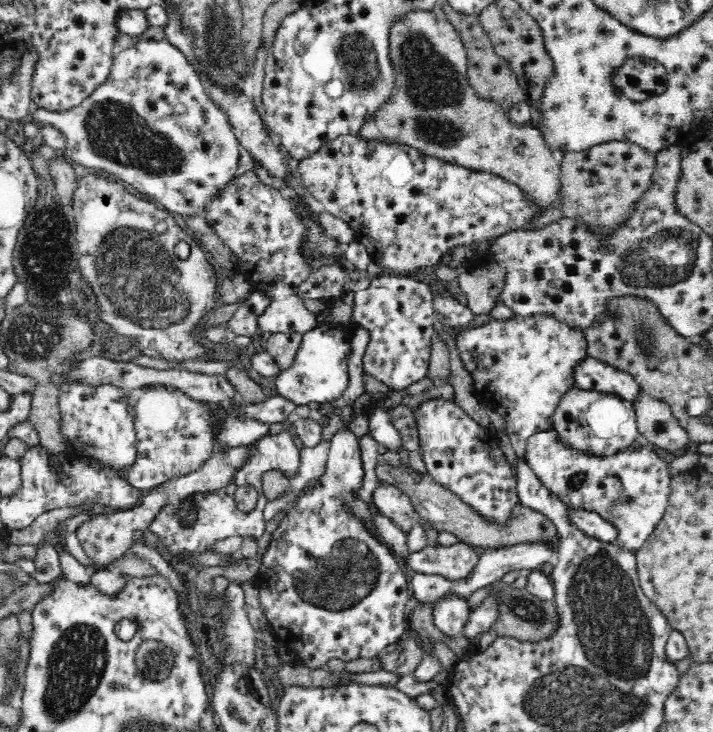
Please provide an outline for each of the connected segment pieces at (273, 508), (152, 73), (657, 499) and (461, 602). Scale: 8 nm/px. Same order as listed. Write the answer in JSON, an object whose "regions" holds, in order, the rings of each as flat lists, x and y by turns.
{"regions":[[[340,415,340,422,330,436,324,437,318,446,304,445,300,449,300,466,297,473,291,477,287,491,276,502,265,504,263,514,266,519,272,519,273,515,280,510,289,511,296,506,296,500,304,492,304,488,308,488,312,480,320,478,325,473,333,436,340,431,348,430,348,426,350,426,348,418]],[[139,39,134,47,127,48,118,53,109,79,101,87,98,87,86,100,83,100,78,105,72,106,72,108,66,108,66,110,46,108,41,104,31,105,30,110,28,110,28,116,30,119,34,118,34,120,38,120,38,122,44,125,50,125,56,128,59,134,62,134,65,142,63,152,70,160,75,160,78,164,82,164,82,166,88,168,94,168,95,170,106,170,106,172,109,172,117,179,132,184,138,192,154,198,160,205,166,207,168,212,177,215,180,219,194,217,195,215,206,217,208,216,208,212,210,212,210,207,214,204,214,200,221,198,222,192,225,191,225,188,235,178,234,173,239,160,239,142,234,138,234,132,232,132,230,122,228,122,228,116,214,104,214,100,208,98,208,94,206,94,206,90,204,90,204,86,202,86,202,82,200,82,198,76,199,72,196,64,190,61,185,56,185,53,168,39]],[[551,427,543,429,542,432,535,432,527,438,522,458,548,488,552,488,558,496,562,497,562,500,572,505,573,508,592,510,615,524,620,531,616,544,625,545,626,548,637,551,644,541,648,540,648,536,656,528,656,524,669,506,671,480,674,476,673,466,654,451,654,448,652,443,639,436,634,438,626,448,619,449,618,452,594,453,589,449,569,444,569,441,565,440,564,436,557,431,557,428]],[[453,588,436,598,432,606,434,627,448,638,465,636,470,615,468,597,462,596,461,592,456,592]]]}

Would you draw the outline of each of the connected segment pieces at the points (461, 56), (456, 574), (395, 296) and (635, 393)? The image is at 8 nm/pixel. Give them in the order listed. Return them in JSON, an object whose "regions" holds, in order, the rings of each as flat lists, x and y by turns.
{"regions":[[[435,6,434,8,408,8,406,12,396,13,390,20,390,26,387,29,387,58,390,61,391,70,391,84,390,89,387,90,386,96,379,102,378,108,371,109,366,114,366,118,363,119,362,126,359,132,362,136,366,137,386,137,386,139,397,139,420,148,422,152,433,153,434,156,441,157,444,160,453,162,454,164,460,164,463,167,474,169,480,172,488,172,498,176,501,176,504,180,511,182,518,186,519,191,523,193,523,203,527,204,527,209,530,211,530,218,527,218,526,222,519,225,518,232,542,232,546,228,552,227,554,224,558,224,562,218,564,218,563,203,561,202,560,193,560,163,562,159,550,146,549,141,545,137,545,133,541,131,538,124,535,122,534,117,528,118,528,120,514,120,512,112,508,108,504,108,498,101,486,100,480,98,474,89,468,82,467,77,467,60,468,55,466,47,460,39,458,31,454,28,454,25,448,20,446,13,440,8]],[[458,542,449,547,427,546,422,550,410,552,404,560,416,573,440,575,454,583,469,579,479,561,479,555,473,545]],[[380,275,368,288,355,292,352,320,354,325,370,328,372,333,363,366,375,380,401,390,426,376,436,318,433,297,427,284,395,275]],[[594,357,586,359,581,364,577,372,577,387,610,393,632,404,637,403,644,393,632,374,600,362]]]}

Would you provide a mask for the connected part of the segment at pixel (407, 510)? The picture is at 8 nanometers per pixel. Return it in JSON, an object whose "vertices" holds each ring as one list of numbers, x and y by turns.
{"vertices":[[387,482,380,483,380,486,374,489,373,504,406,532,412,528,416,512,410,499,397,486]]}

